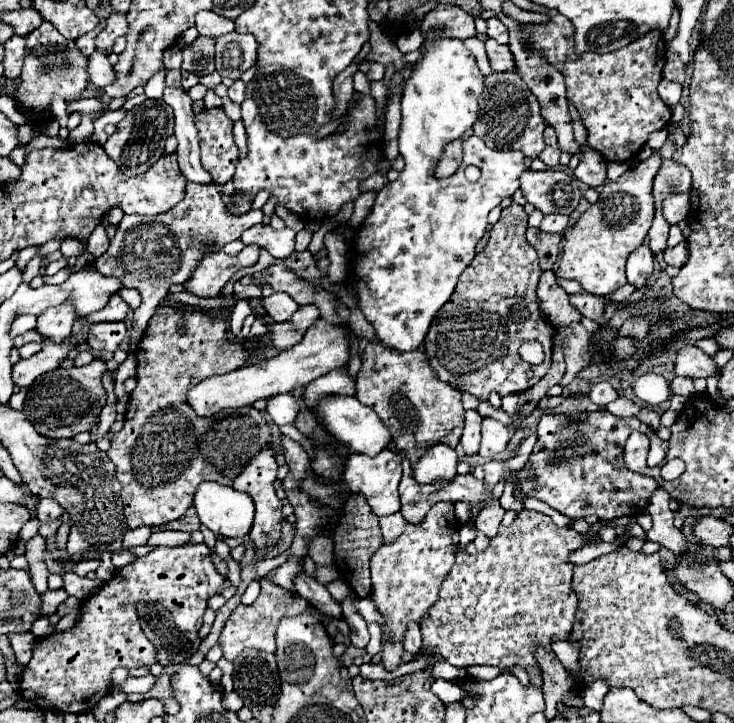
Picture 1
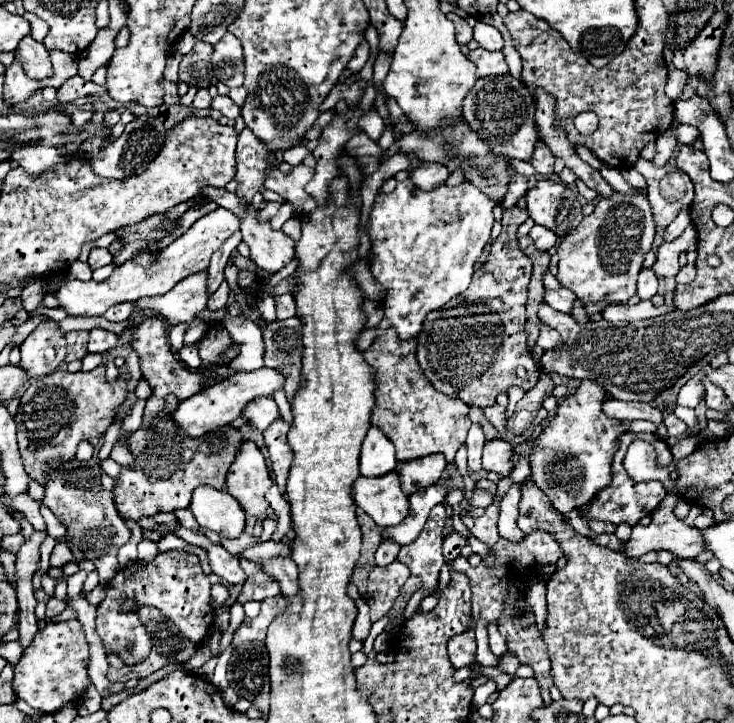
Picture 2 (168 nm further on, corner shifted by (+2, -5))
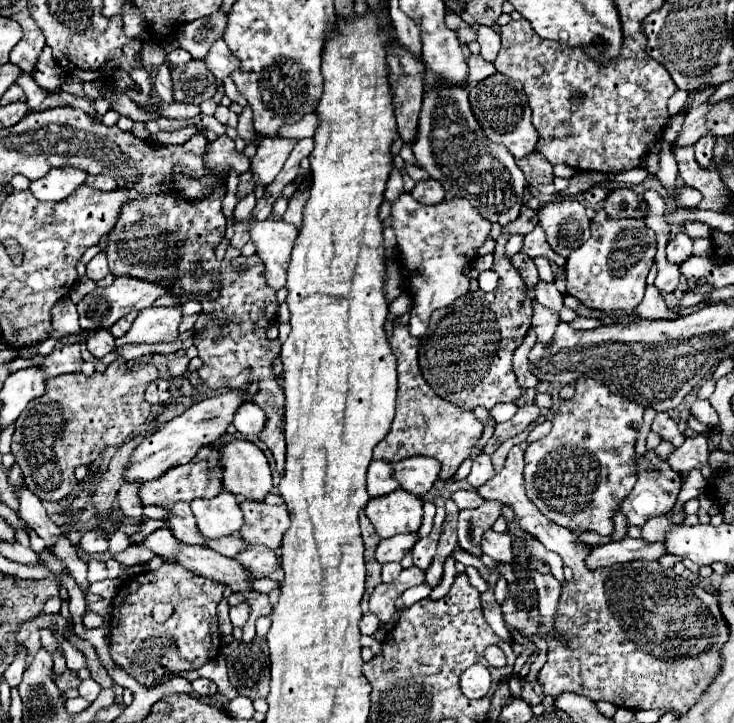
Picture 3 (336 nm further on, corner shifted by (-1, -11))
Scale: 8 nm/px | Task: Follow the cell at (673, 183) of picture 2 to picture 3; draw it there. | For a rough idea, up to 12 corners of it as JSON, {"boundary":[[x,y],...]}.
{"boundary":[[688,185],[676,187],[678,207],[698,207],[702,195]]}

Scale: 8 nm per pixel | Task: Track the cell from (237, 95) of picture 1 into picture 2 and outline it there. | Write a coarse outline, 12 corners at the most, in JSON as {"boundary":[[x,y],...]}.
{"boundary":[[217,95],[211,109],[227,119],[239,117],[239,107],[227,97]]}

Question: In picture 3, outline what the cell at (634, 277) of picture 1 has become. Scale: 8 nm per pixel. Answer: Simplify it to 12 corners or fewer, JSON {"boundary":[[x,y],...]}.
{"boundary":[[648,285],[634,315],[642,319],[672,319],[660,291]]}

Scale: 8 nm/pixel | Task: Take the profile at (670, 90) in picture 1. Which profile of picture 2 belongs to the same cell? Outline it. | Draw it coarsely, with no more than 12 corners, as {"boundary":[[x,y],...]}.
{"boundary":[[673,71],[667,81],[667,95],[673,101],[681,97],[685,73]]}

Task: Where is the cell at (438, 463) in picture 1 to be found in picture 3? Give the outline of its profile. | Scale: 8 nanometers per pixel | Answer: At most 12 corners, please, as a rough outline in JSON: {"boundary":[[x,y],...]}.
{"boundary":[[410,457],[394,465],[400,487],[426,495],[440,475],[432,457]]}

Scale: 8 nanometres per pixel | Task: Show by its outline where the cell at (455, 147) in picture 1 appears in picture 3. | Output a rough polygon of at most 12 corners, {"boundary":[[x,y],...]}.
{"boundary":[[436,179],[418,181],[412,197],[434,205],[444,201],[444,189]]}

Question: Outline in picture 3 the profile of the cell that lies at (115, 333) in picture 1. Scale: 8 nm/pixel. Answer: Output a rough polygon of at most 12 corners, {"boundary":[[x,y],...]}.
{"boundary":[[108,329],[94,331],[86,347],[96,359],[106,357],[116,347]]}

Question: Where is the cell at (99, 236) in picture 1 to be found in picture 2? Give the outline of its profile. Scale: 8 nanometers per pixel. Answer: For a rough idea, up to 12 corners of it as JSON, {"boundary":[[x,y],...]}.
{"boundary":[[93,249],[89,267],[99,269],[111,263],[109,249]]}

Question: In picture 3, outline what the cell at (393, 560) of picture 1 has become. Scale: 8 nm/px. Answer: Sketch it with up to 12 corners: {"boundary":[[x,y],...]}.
{"boundary":[[438,507],[430,535],[412,547],[414,565],[422,571],[430,567],[436,555],[444,507]]}

